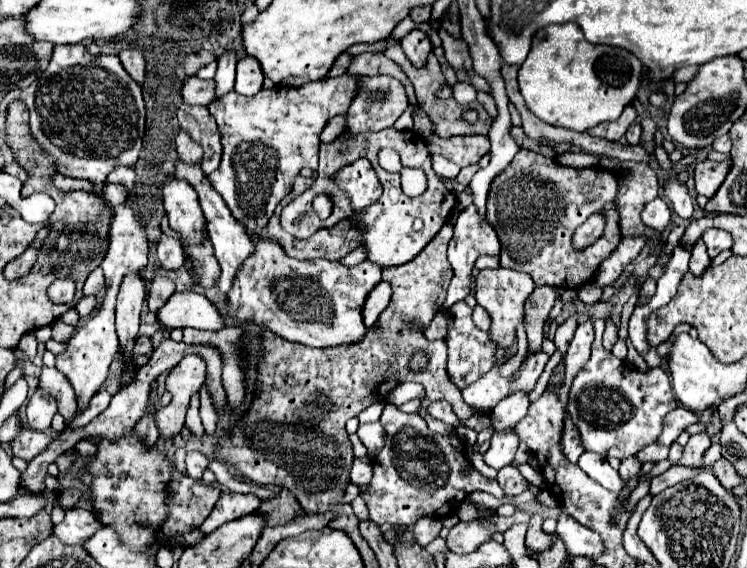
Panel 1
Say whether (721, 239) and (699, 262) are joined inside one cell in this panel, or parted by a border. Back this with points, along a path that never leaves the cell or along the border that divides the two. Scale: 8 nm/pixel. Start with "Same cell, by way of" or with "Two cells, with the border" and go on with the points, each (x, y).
Two cells, with the border (700, 239), (703, 239), (703, 242), (705, 242), (707, 252), (709, 253), (709, 256), (712, 259)

